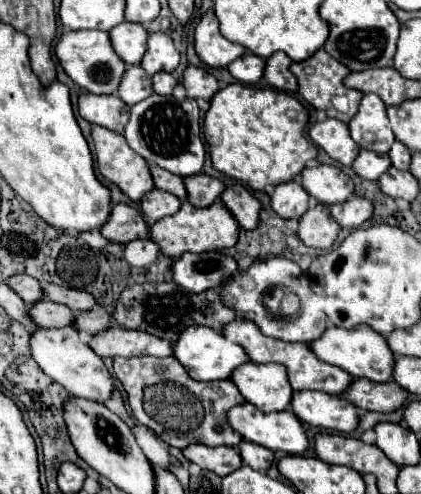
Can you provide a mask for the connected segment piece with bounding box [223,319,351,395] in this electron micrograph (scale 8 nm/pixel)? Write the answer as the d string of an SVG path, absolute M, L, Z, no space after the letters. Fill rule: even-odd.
M247 319L231 321L229 325L223 327L223 337L241 345L251 363L257 363L257 365L261 365L261 363L279 363L279 365L283 365L287 369L291 389L295 389L295 391L313 389L313 391L323 391L323 393L329 393L329 395L339 395L351 383L349 373L345 373L343 369L339 369L335 365L319 361L315 357L315 353L311 353L307 343L285 343L285 341L279 341L279 339L265 337L257 329L257 325L253 325L253 321L247 321Z

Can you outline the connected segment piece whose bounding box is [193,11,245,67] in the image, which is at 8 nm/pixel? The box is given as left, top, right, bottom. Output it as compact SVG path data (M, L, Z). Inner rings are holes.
M207 11L195 29L195 53L209 67L227 67L231 61L241 57L245 49L237 43L227 41L219 33L219 21L215 13Z

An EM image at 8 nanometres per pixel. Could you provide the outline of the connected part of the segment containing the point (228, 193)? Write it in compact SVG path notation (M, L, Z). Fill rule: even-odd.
M241 183L229 185L219 199L227 207L227 211L233 215L233 219L239 223L239 227L255 229L259 225L261 203Z

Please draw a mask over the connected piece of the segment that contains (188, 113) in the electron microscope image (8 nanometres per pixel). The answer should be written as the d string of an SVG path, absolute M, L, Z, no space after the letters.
M157 95L143 99L131 109L131 119L125 127L125 139L129 147L139 153L147 163L155 163L175 175L187 177L201 171L205 161L205 145L201 141L199 107L195 99L175 101L173 97Z

